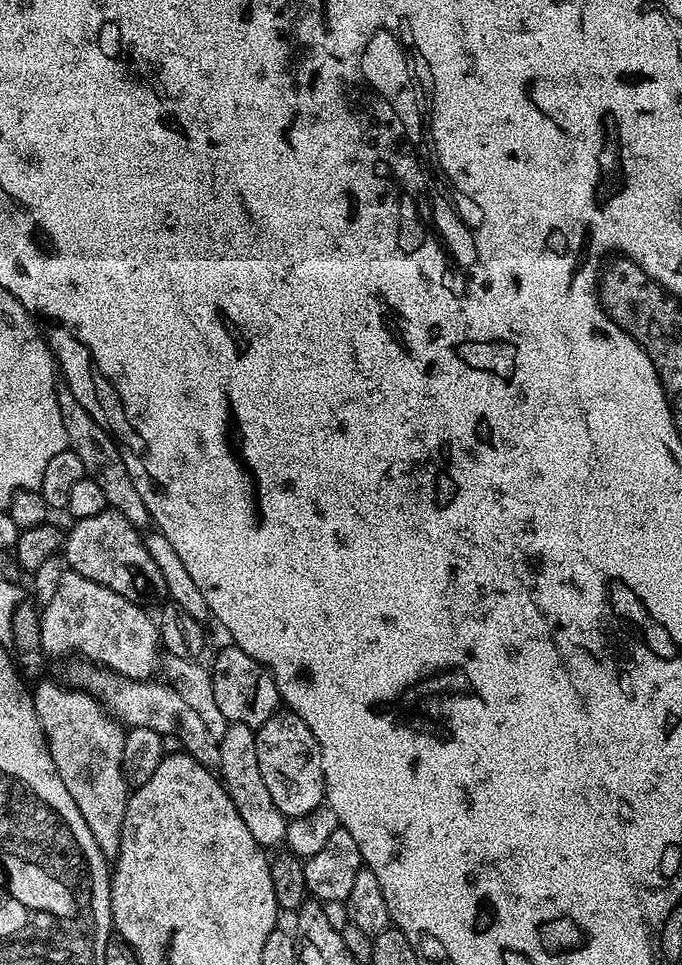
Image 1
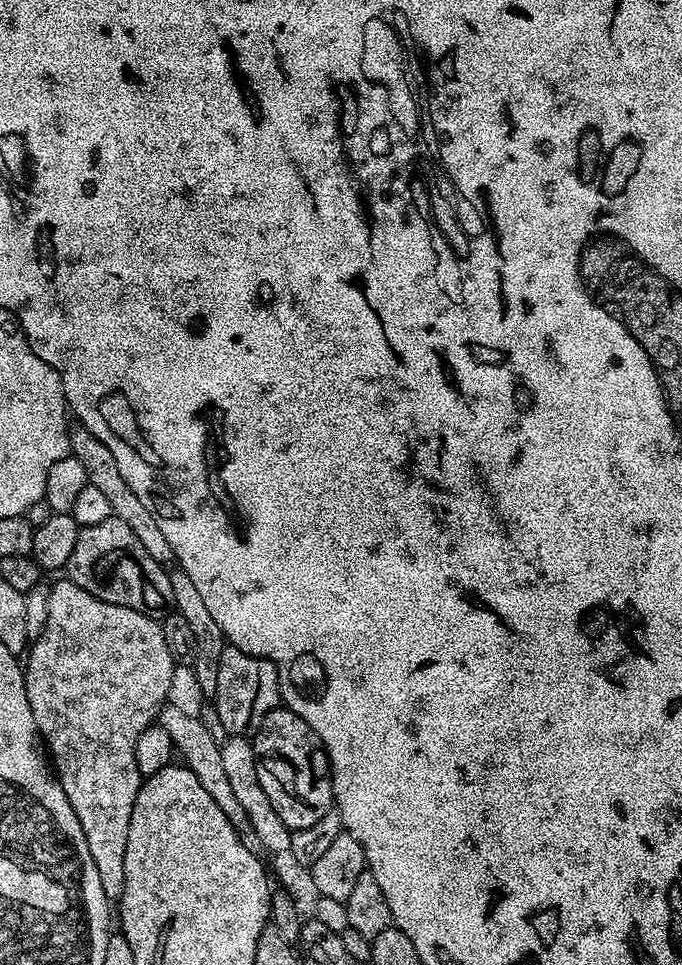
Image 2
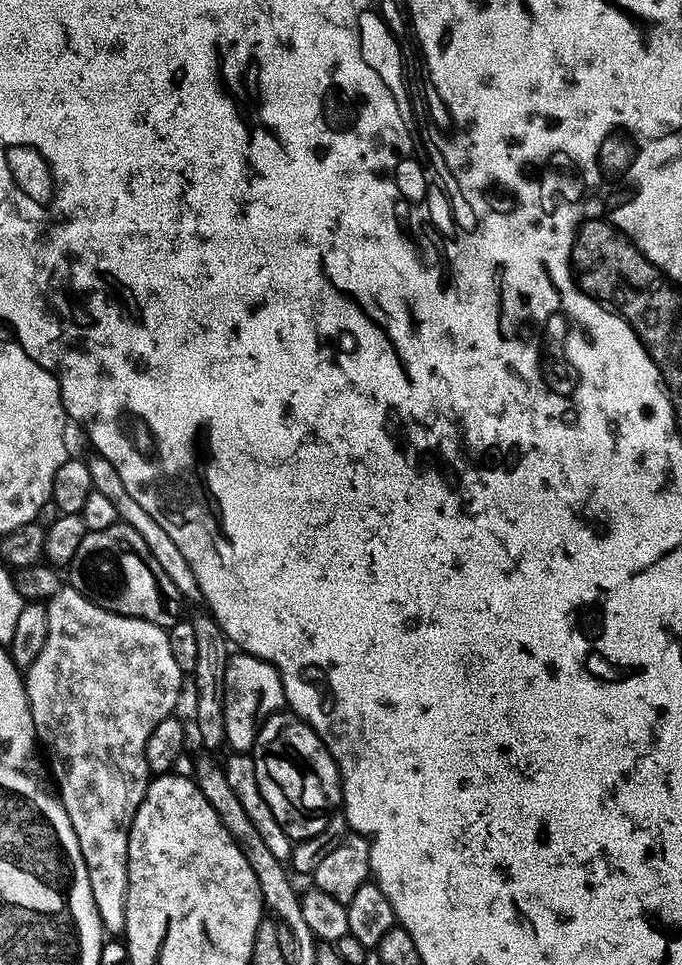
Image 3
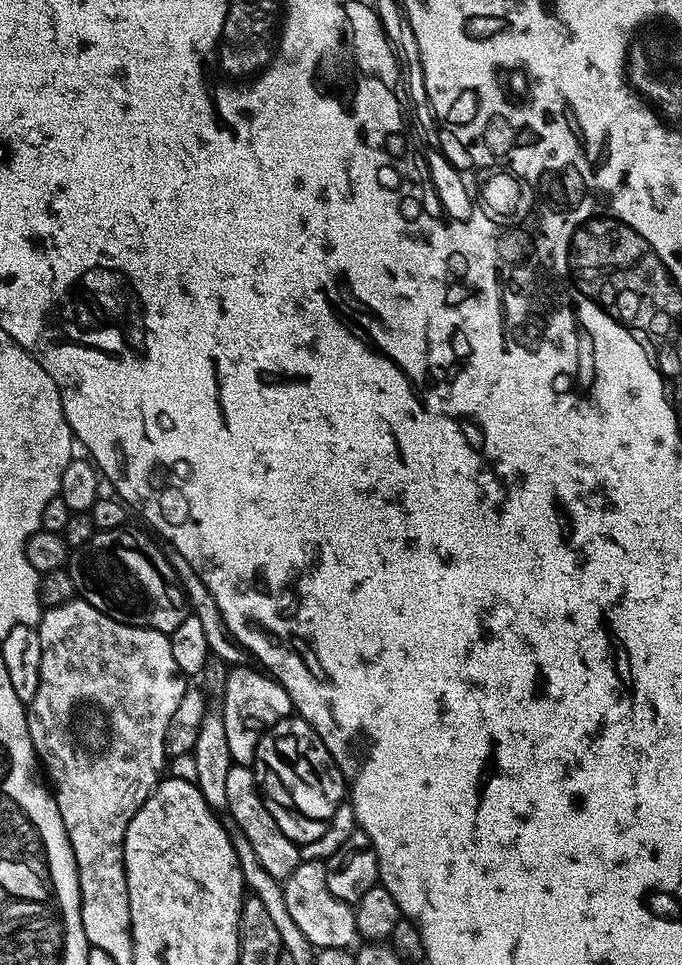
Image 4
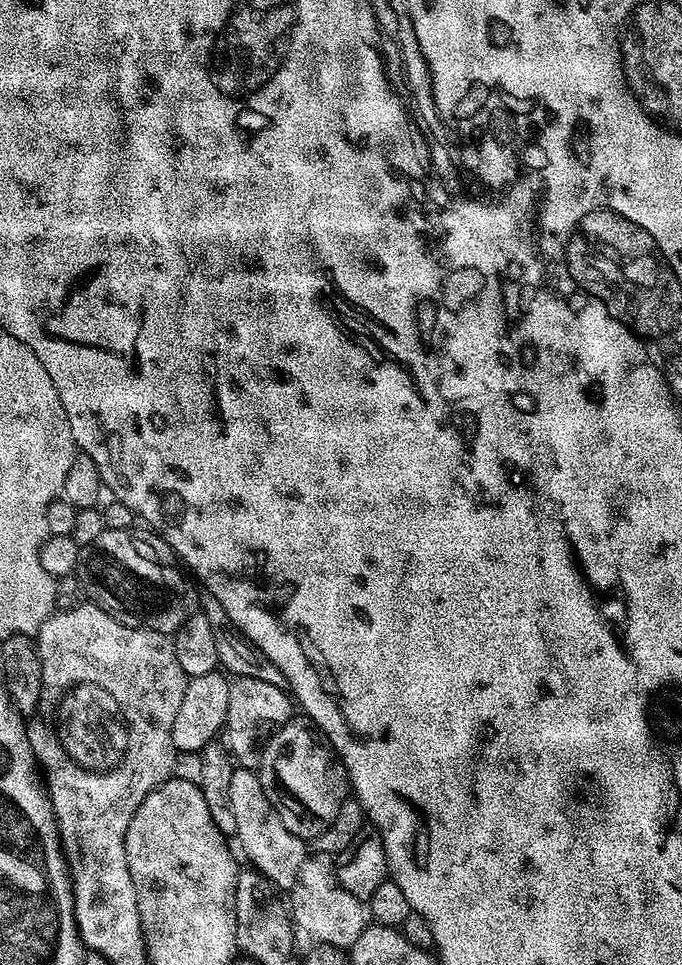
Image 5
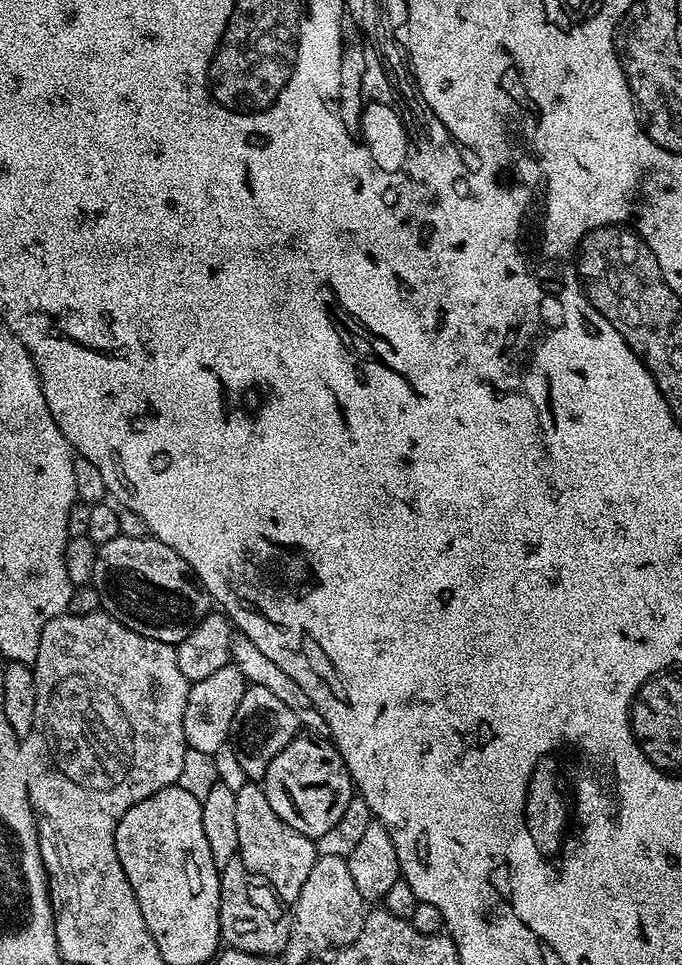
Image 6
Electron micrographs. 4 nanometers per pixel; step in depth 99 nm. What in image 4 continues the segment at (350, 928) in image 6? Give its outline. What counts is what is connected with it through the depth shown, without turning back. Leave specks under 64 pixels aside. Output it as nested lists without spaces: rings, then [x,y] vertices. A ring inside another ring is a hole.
[[[301,861],[294,873],[283,881],[282,887],[290,918],[294,919],[315,949],[347,948],[357,941],[355,911],[351,905],[342,903],[330,894],[329,887],[326,886],[323,861]]]

